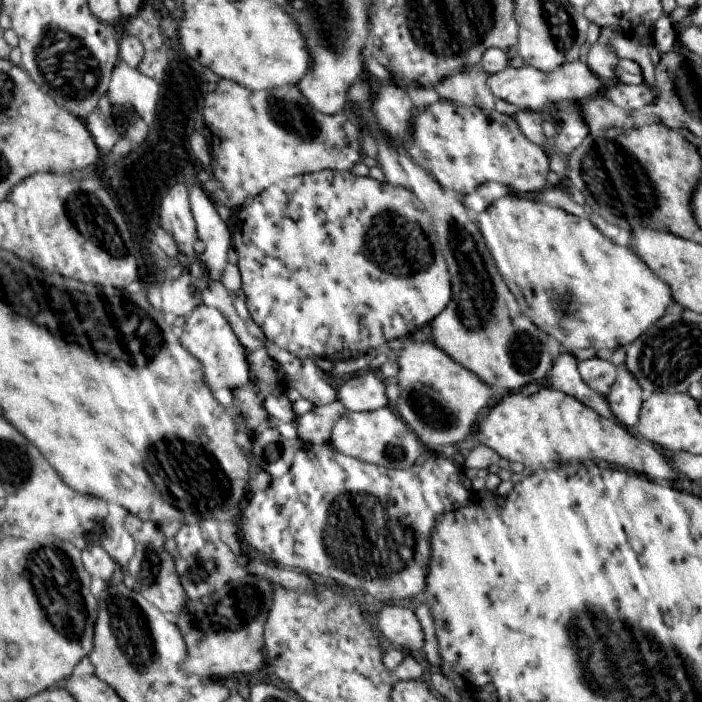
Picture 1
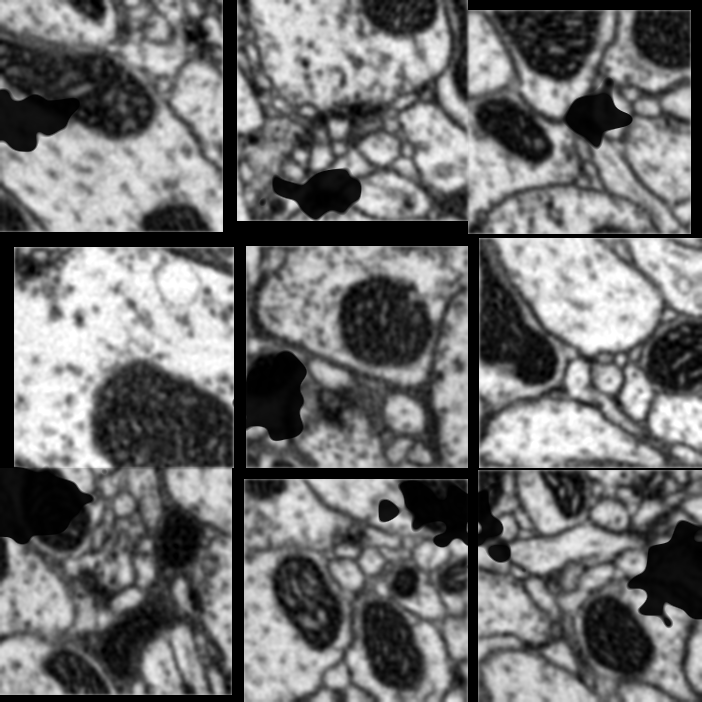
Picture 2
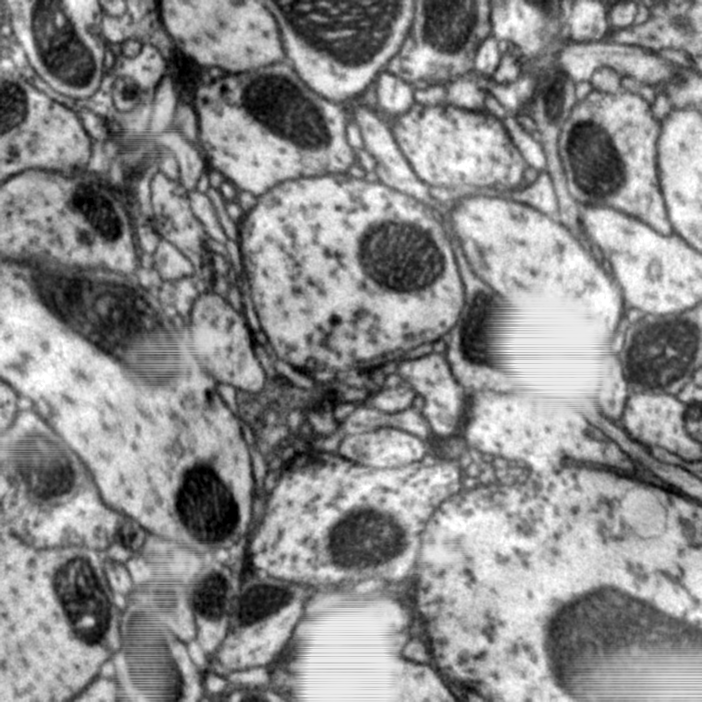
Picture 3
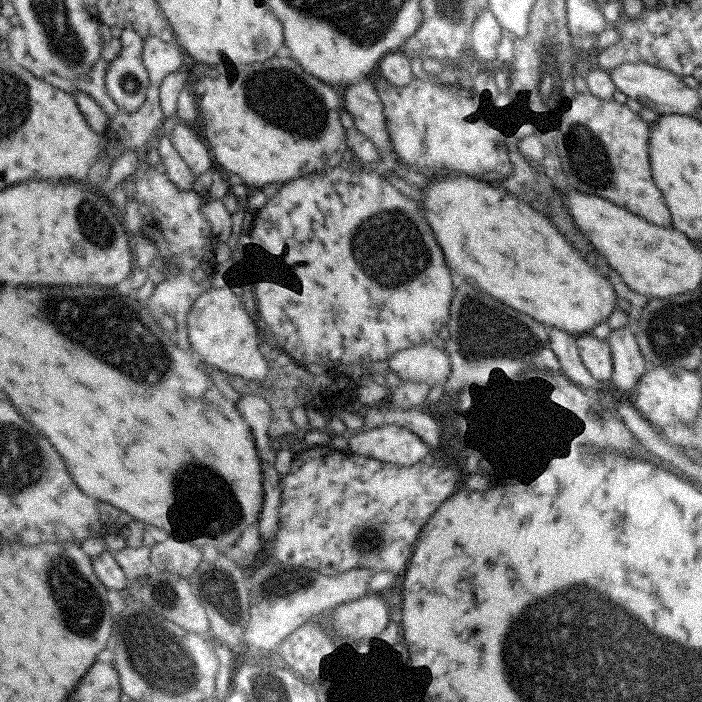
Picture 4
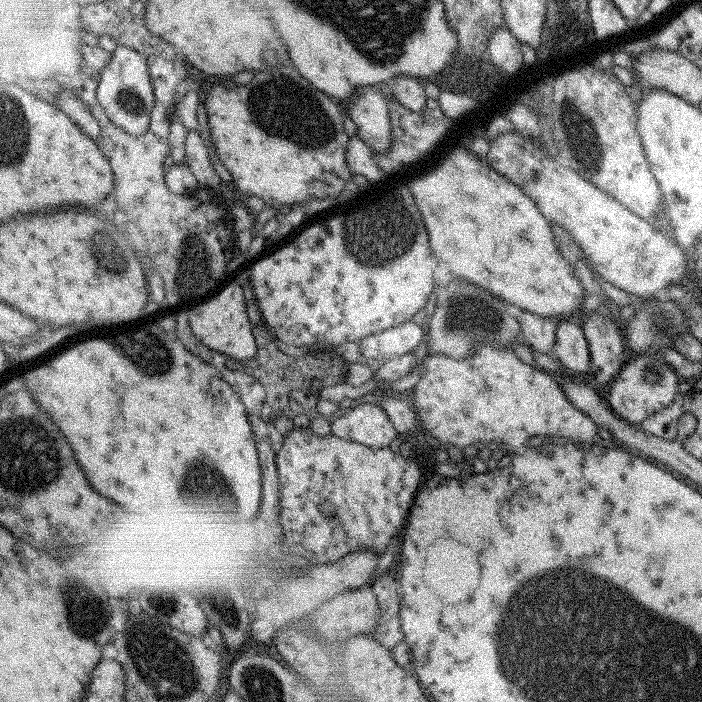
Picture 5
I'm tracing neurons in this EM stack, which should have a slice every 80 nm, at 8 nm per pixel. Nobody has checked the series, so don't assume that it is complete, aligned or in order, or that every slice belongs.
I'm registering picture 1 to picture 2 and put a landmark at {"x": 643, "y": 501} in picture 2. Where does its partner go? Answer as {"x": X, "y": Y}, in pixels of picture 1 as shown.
{"x": 633, "y": 34}

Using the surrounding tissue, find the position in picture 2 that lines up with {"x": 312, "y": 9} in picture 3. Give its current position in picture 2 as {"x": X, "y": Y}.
{"x": 535, "y": 21}

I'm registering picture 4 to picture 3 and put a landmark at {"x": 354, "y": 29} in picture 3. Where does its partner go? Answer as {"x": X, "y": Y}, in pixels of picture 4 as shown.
{"x": 357, "y": 17}

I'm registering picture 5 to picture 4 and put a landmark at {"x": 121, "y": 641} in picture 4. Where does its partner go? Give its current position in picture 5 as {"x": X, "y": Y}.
{"x": 119, "y": 641}

